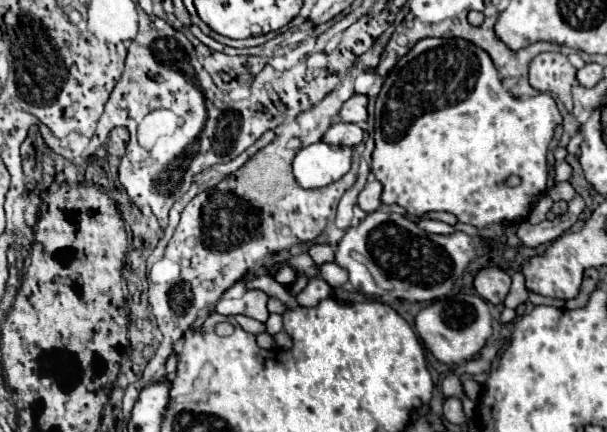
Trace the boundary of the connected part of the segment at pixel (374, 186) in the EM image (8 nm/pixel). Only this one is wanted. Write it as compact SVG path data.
M370 180L366 184L366 188L360 192L358 196L358 206L364 210L364 212L374 212L382 206L380 202L380 194L382 194L382 184L378 180Z

